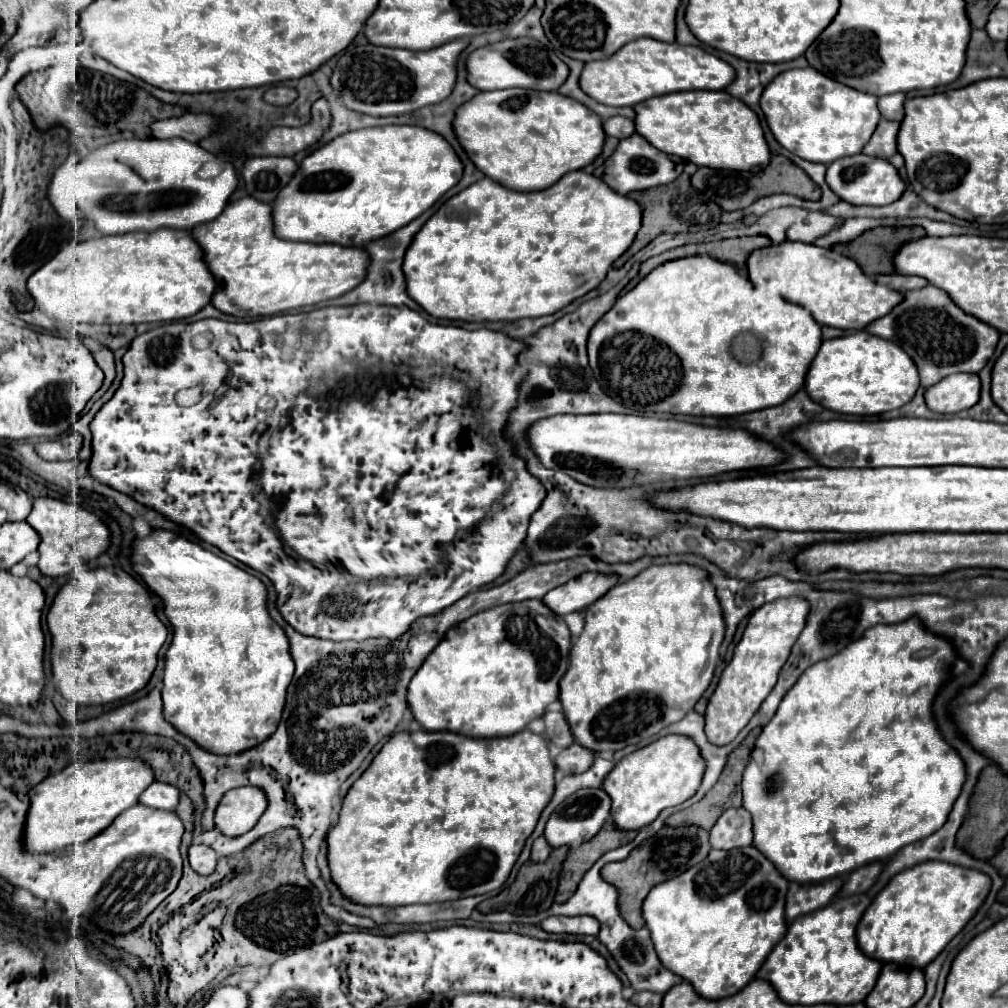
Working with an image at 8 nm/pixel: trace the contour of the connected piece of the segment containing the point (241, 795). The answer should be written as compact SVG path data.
M251 785L229 789L215 811L215 825L225 835L237 837L253 829L265 809L267 797L263 789Z

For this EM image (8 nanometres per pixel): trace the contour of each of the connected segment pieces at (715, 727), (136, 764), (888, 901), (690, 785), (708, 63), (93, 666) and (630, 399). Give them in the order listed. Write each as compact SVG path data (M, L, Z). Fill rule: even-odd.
M787 597L765 603L751 615L745 633L735 647L733 659L721 673L719 685L711 695L705 711L705 733L713 745L731 743L771 693L777 683L779 671L791 653L791 647L795 645L807 623L807 615L809 601L805 601L803 597Z
M115 757L71 763L29 791L31 807L25 821L25 849L29 853L51 853L75 843L89 841L105 827L109 827L119 813L139 803L141 793L153 781L153 769L139 759Z
M923 861L897 873L875 897L857 925L859 947L877 961L923 969L969 923L989 891L991 877L977 869L947 865L947 861Z
M665 735L643 749L623 757L615 769L605 779L603 787L613 799L611 817L619 829L641 829L647 827L657 815L667 809L681 805L683 801L691 799L703 779L705 763L699 753L699 747L691 737L683 735Z
M635 39L629 45L621 47L613 57L587 63L581 73L579 85L589 97L593 97L603 105L633 107L655 95L665 95L675 91L689 91L689 89L721 91L733 79L735 79L735 69L731 69L727 61L703 51L701 47L659 43L655 39Z
M119 567L73 573L47 613L51 631L51 673L69 701L101 705L127 697L147 685L167 627L155 615L149 591Z
M687 257L659 265L629 293L621 295L613 309L591 329L587 347L589 365L601 389L633 411L731 417L777 407L793 397L805 385L807 369L821 341L821 325L801 305L789 303L777 295L777 267L769 285L753 287L733 265L711 257ZM741 331L753 331L765 341L761 361L739 365L729 355L729 341Z

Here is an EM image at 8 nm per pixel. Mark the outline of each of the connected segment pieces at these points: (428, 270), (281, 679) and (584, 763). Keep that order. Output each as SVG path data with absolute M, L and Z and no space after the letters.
M571 171L563 179L559 179L551 189L531 191L531 193L521 193L521 191L507 189L507 187L499 185L497 181L485 177L477 183L473 183L473 185L469 185L461 193L457 193L455 197L451 197L449 201L445 201L437 209L437 213L415 235L413 245L407 249L405 261L403 261L403 271L405 271L405 277L407 277L407 291L429 315L433 315L437 319L479 321L481 323L481 321L517 321L517 319L525 319L525 317L551 315L551 313L563 309L565 305L569 305L571 301L583 297L591 289L595 289L605 279L605 275L607 275L609 267L613 265L613 261L619 259L629 249L629 245L633 243L639 227L641 227L641 207L639 207L639 203L625 197L625 195L615 193L603 179L599 179L591 173L585 173L585 171Z
M153 529L147 537L143 539L135 539L131 543L131 567L133 571L147 583L147 587L151 591L155 591L163 603L165 603L165 615L169 619L169 623L173 625L173 641L171 647L167 651L167 661L165 661L165 675L163 675L163 715L169 723L173 723L181 733L189 735L191 739L195 739L203 749L219 753L219 755L231 755L231 753L241 753L261 741L265 741L279 725L283 707L285 707L285 695L287 695L287 687L291 683L293 677L293 661L289 655L289 639L283 633L283 629L279 629L279 625L269 617L267 613L267 589L261 583L261 579L257 579L255 575L239 569L237 565L229 563L223 557L213 555L211 551L203 549L199 543L193 543L173 531L165 531L165 529Z
M573 743L571 747L563 749L555 757L555 763L561 771L565 771L567 775L573 775L573 773L587 771L593 765L593 757L595 757L595 753L591 753L589 749L583 749L583 745L579 745L579 743Z

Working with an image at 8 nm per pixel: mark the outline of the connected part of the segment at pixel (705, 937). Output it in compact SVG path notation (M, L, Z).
M753 845L731 851L711 849L705 861L687 869L679 877L673 877L671 881L655 885L649 891L643 903L643 919L647 929L651 931L661 963L687 979L701 997L723 999L741 991L755 977L761 963L769 957L779 939L783 939L783 933L787 931L787 921L783 921L787 887L789 881Z

